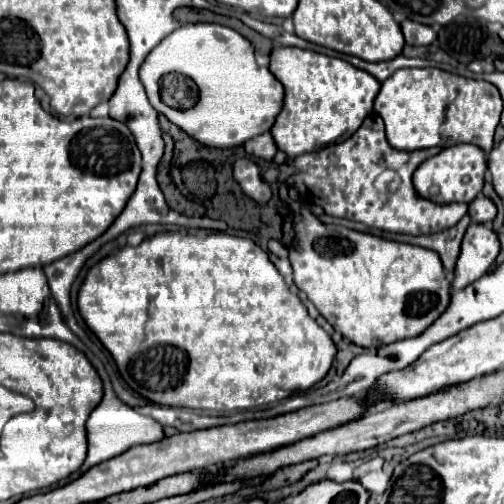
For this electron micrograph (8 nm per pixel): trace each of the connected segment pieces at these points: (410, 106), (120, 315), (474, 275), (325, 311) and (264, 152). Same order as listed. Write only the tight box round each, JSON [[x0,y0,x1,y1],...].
[[374,68,502,153],[78,231,336,411],[452,223,500,289],[290,207,450,347],[244,133,278,161]]

